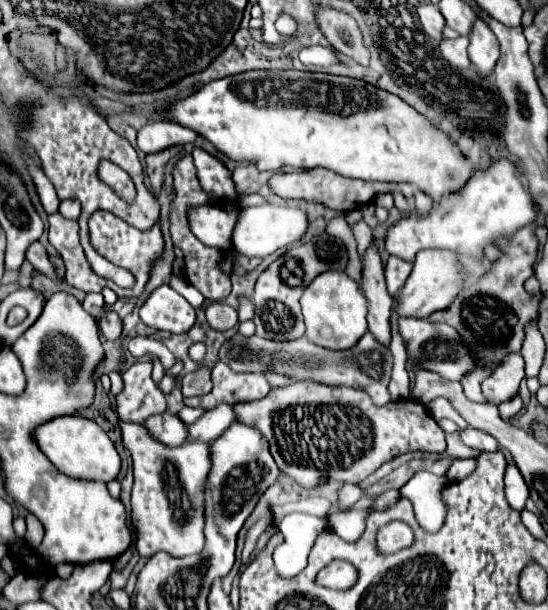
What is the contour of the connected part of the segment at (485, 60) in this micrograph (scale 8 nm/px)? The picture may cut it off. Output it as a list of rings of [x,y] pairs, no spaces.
[[[477,18],[471,28],[469,58],[481,76],[489,76],[499,58],[499,42],[483,18]]]

